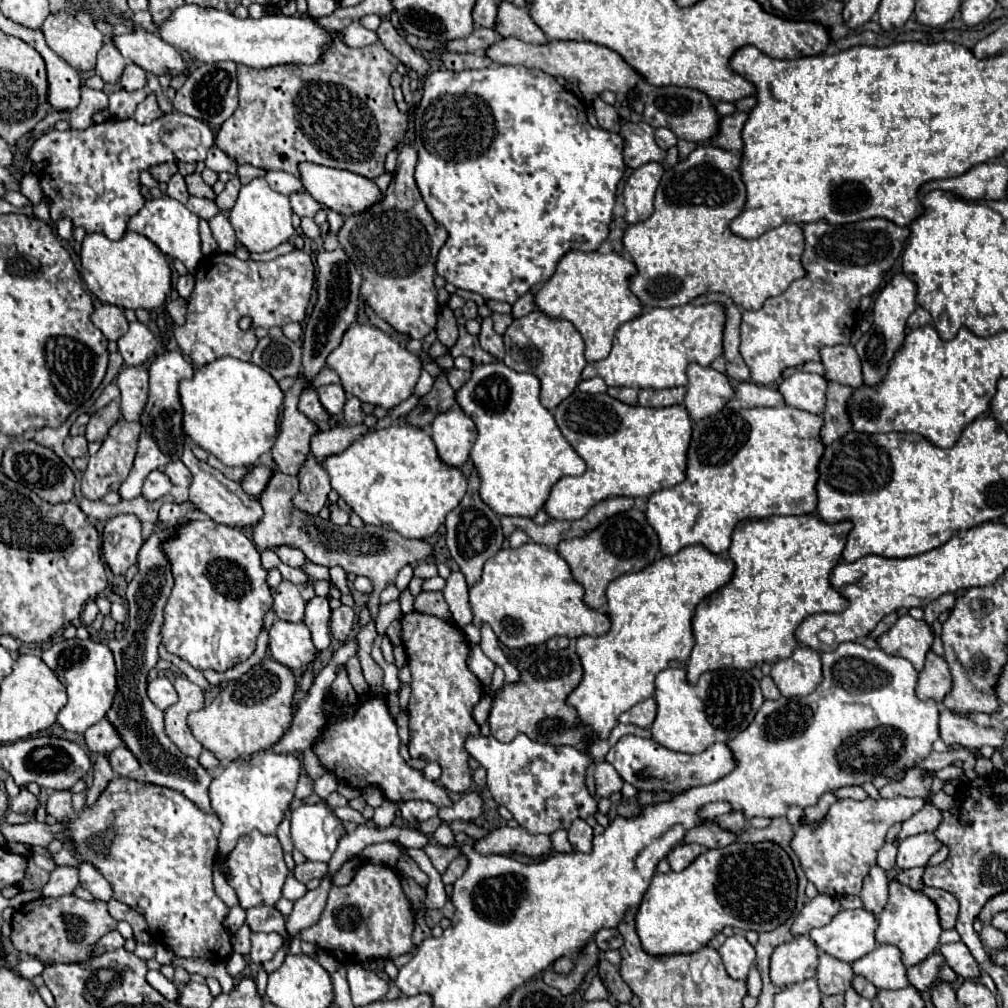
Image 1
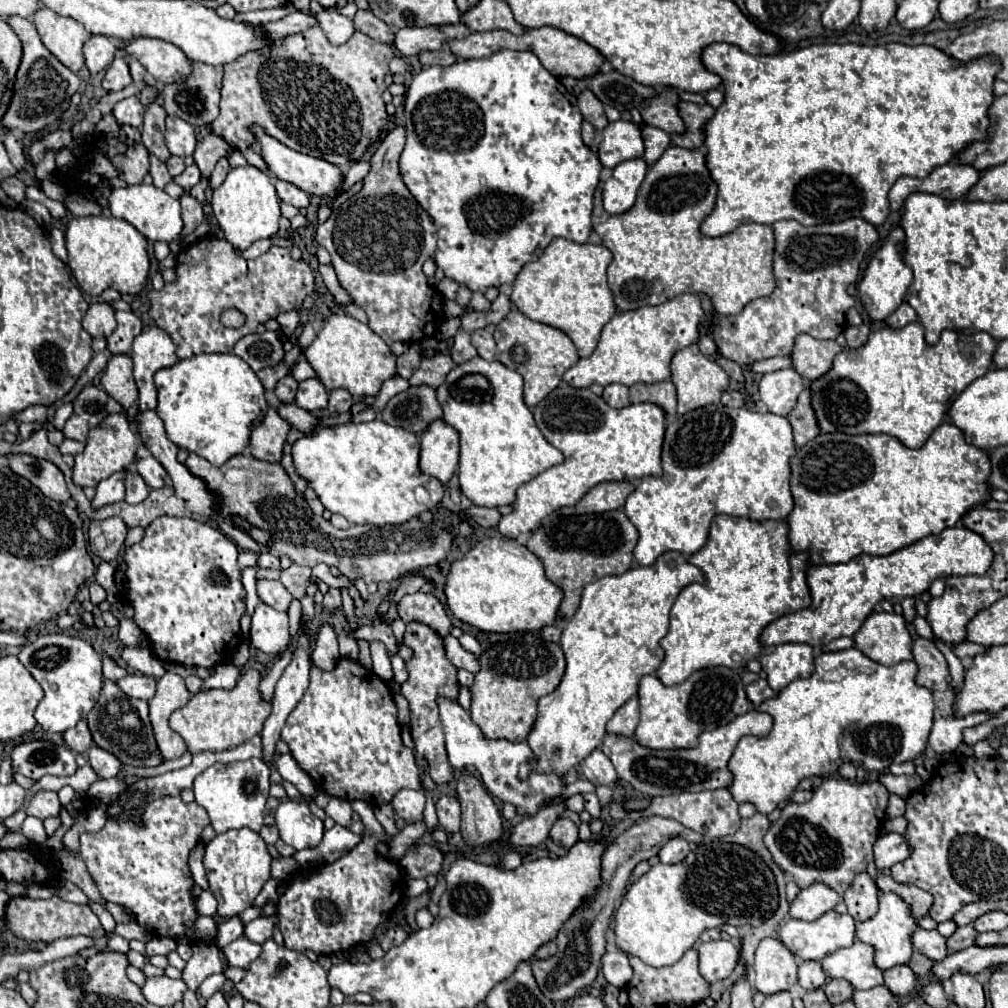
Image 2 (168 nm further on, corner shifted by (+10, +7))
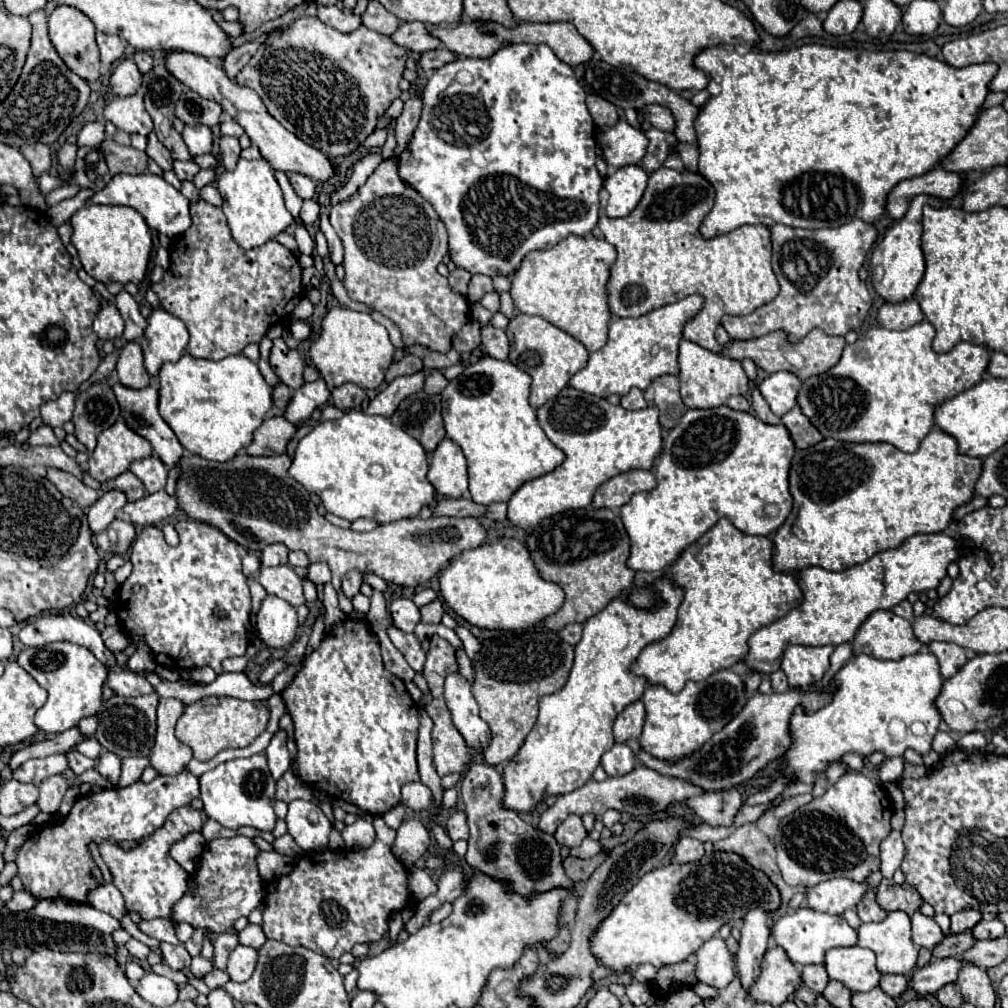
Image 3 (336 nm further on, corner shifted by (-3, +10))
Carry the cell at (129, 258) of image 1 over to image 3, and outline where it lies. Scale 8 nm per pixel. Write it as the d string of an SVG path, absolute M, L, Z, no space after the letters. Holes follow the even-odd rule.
M86 204L80 208L72 218L70 224L74 228L72 232L72 244L78 250L78 258L84 266L84 270L98 282L110 284L110 282L142 282L148 270L148 258L152 250L152 234L146 224L146 220L130 206L102 206L102 204Z

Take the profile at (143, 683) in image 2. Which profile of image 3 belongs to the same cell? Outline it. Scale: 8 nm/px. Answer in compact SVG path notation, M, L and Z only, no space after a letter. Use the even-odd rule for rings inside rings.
M120 670L120 672L108 672L106 686L116 694L116 696L142 696L150 694L154 688L146 678L140 678L132 674L130 670Z

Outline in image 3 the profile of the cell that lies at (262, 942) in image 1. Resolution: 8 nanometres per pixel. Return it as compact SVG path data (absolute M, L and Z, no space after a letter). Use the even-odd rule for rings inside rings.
M236 946L230 952L228 968L226 968L226 972L230 974L230 980L232 982L246 982L254 972L256 960L258 960L258 950L250 948L250 946Z

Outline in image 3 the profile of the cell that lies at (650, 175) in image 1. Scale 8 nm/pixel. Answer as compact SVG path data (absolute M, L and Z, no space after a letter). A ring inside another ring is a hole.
M624 166L618 168L612 176L606 178L604 188L608 190L610 198L608 198L608 206L606 206L606 214L610 218L624 218L626 214L630 214L634 210L634 206L640 202L644 190L646 190L646 182L648 182L648 174L640 168L640 166Z

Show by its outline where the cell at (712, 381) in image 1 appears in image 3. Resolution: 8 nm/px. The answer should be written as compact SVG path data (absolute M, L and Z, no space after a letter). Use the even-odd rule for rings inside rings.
M690 340L680 342L678 350L678 366L680 366L680 396L688 408L716 408L726 404L730 396L748 392L748 376L738 360L732 360L722 354L714 354Z

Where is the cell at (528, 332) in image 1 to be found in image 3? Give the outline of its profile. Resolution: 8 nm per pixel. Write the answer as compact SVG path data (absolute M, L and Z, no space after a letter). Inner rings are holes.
M528 314L514 316L506 328L506 334L510 338L510 362L528 372L532 378L530 388L532 408L540 408L544 402L554 398L568 384L568 380L588 362L588 352L576 338L572 338L570 334L566 334L564 330L556 328L554 324L540 316Z

